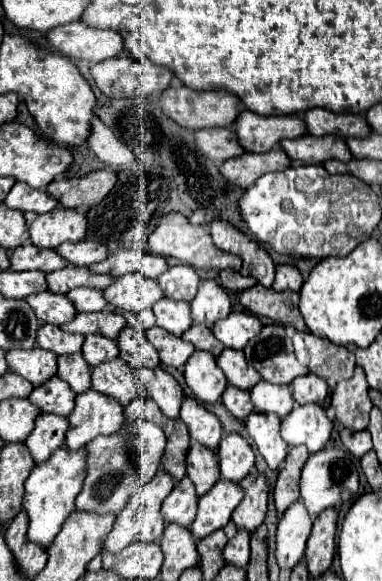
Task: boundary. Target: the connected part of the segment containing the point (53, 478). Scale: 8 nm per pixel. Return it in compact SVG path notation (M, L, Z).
M59 449L43 465L33 467L31 475L25 481L25 495L23 495L23 509L29 515L27 541L43 549L51 545L51 541L71 515L71 509L75 509L75 497L81 491L83 477L85 477L85 449L81 451Z

